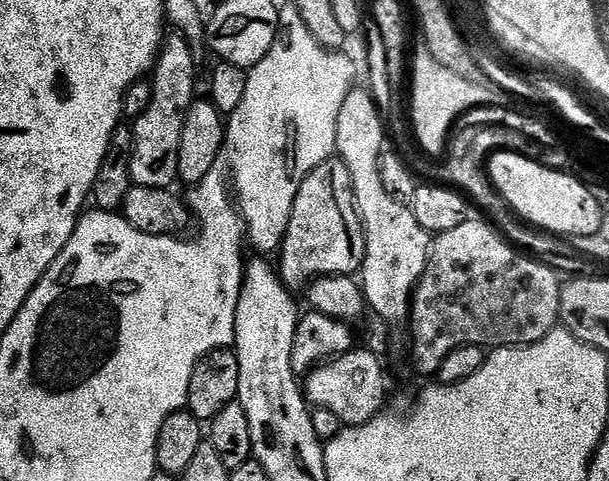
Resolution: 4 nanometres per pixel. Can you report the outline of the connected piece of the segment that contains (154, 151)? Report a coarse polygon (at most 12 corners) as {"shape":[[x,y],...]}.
{"shape":[[163,40],[133,123],[131,182],[176,186],[197,56]]}

